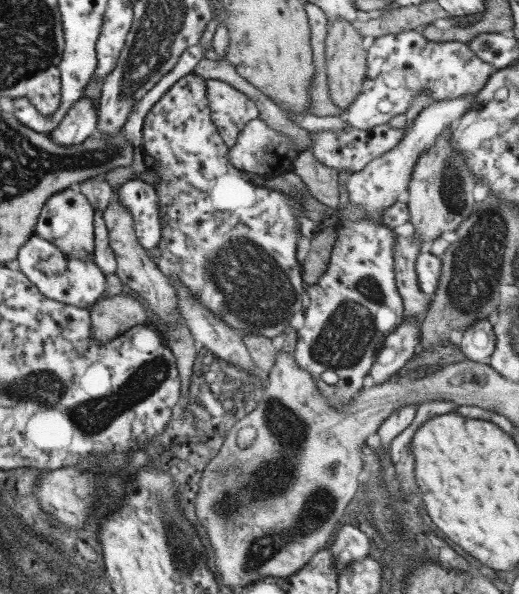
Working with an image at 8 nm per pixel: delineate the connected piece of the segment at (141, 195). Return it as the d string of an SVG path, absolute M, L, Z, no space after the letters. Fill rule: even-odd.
M129 180L115 192L119 206L133 218L137 244L147 252L161 242L161 224L157 218L157 194L151 184L143 180Z

